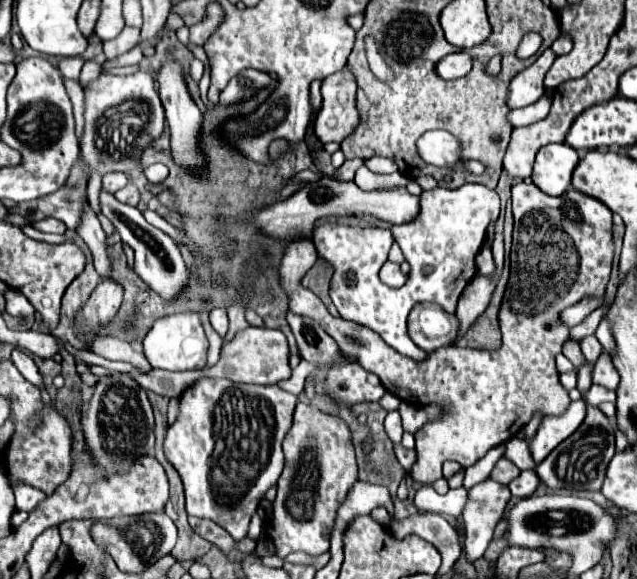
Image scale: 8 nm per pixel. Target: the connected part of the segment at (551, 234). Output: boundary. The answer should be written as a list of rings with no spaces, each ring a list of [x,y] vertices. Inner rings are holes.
[[[518,181],[512,185],[512,209],[514,209],[514,241],[510,251],[510,279],[504,291],[504,299],[498,313],[498,325],[502,333],[502,345],[496,351],[482,351],[482,349],[462,349],[450,345],[446,349],[438,349],[428,355],[426,361],[410,361],[408,357],[398,355],[390,345],[386,345],[376,333],[370,329],[362,329],[352,321],[342,321],[342,317],[332,317],[324,303],[306,287],[300,285],[302,275],[316,263],[318,255],[310,241],[290,243],[280,265],[282,287],[290,293],[290,311],[296,315],[306,315],[322,325],[330,337],[338,343],[338,347],[356,357],[358,363],[376,373],[382,385],[398,395],[402,401],[412,405],[438,405],[442,409],[440,417],[426,423],[414,433],[416,439],[416,463],[410,469],[410,477],[418,483],[434,483],[443,477],[442,463],[456,461],[462,467],[474,465],[482,459],[492,447],[512,439],[520,427],[524,427],[536,413],[550,417],[560,415],[568,409],[570,397],[568,391],[562,387],[556,371],[554,357],[562,351],[564,341],[568,339],[568,325],[560,319],[560,313],[566,307],[576,305],[584,297],[602,297],[606,293],[606,285],[610,279],[612,257],[614,257],[614,243],[612,243],[612,211],[602,205],[600,201],[578,193],[576,189],[568,189],[564,195],[550,197],[542,193],[536,185]]]

